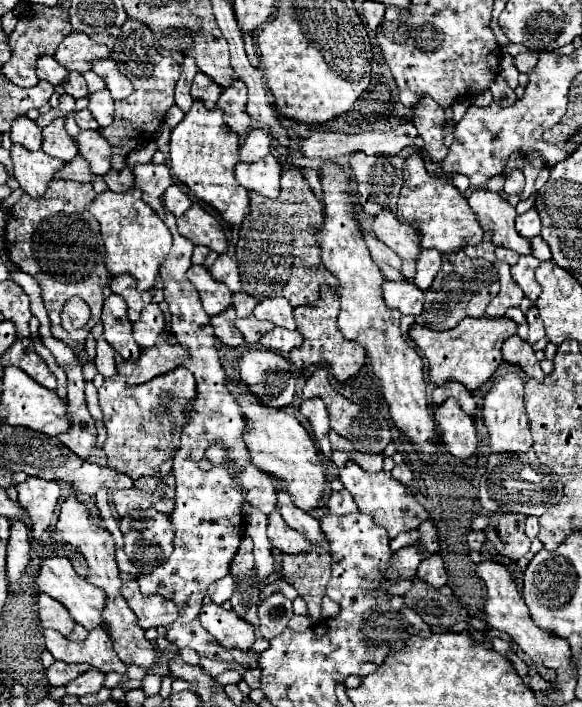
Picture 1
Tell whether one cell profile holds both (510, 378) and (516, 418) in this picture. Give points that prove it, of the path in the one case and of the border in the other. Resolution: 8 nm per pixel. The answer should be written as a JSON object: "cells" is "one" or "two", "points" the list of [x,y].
{"cells":"one","points":[[508,398]]}

